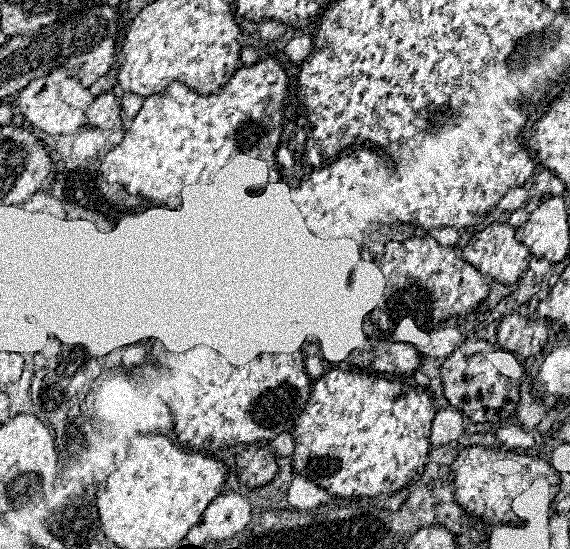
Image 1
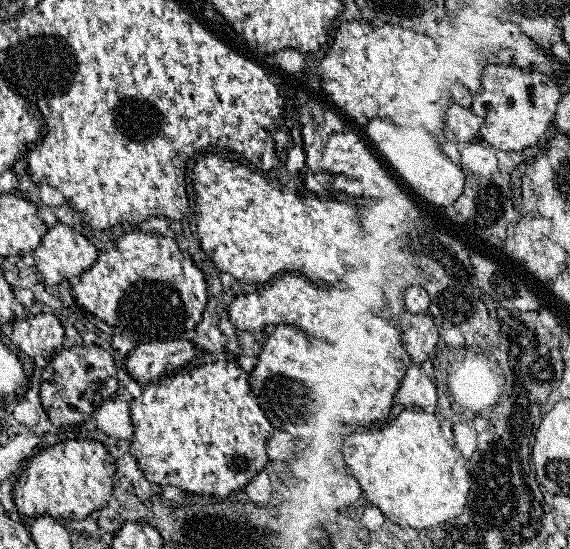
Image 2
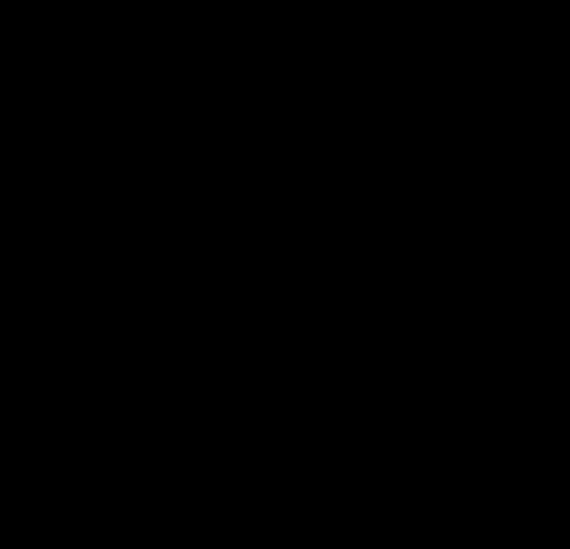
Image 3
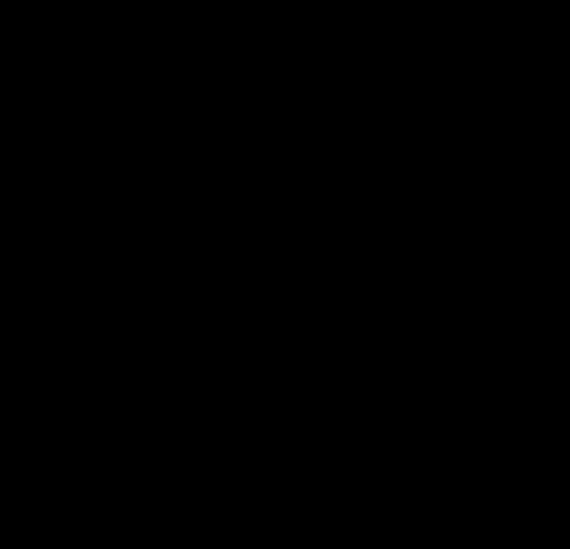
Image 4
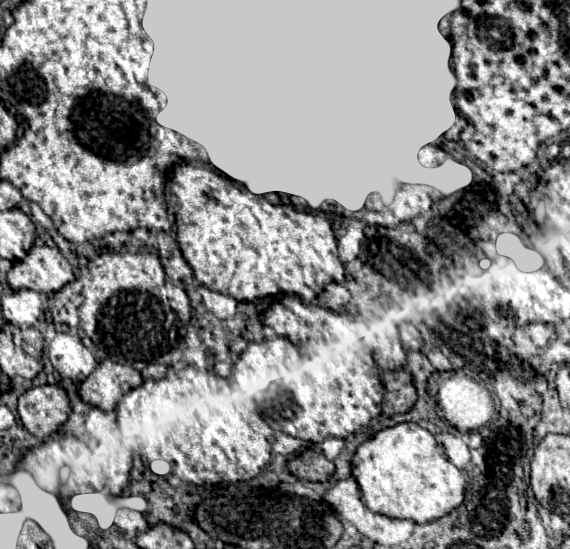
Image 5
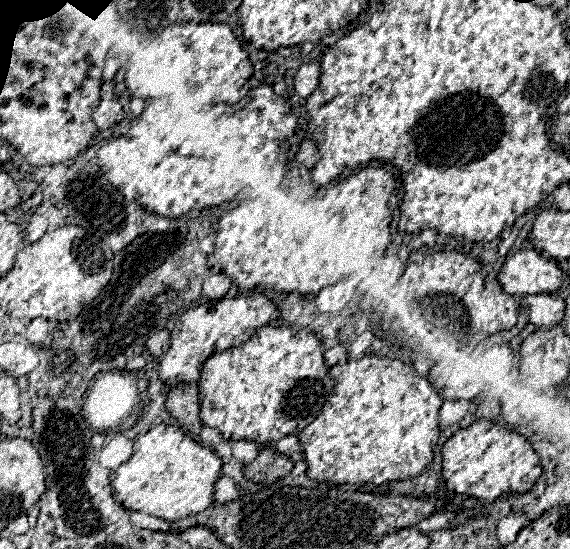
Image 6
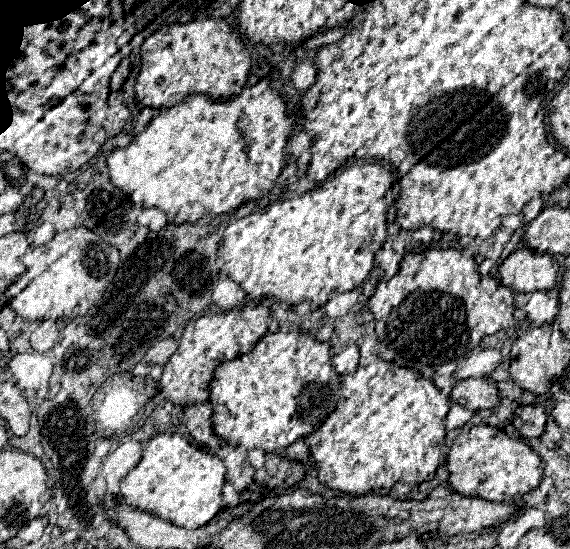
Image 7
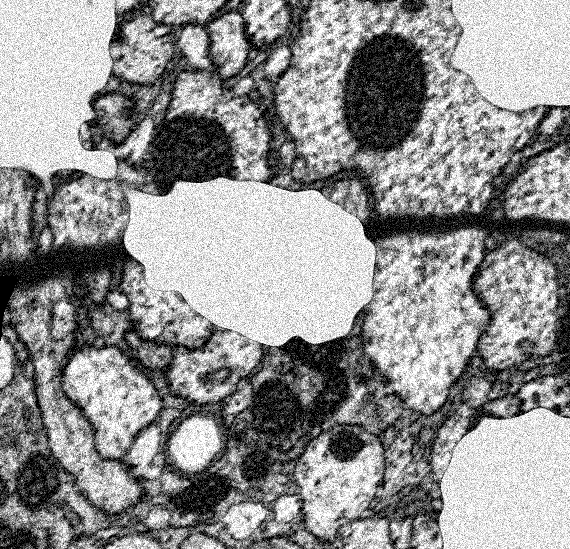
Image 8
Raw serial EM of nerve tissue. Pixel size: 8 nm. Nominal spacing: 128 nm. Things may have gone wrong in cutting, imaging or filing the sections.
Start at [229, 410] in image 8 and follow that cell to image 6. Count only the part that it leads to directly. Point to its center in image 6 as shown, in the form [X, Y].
[159, 342]

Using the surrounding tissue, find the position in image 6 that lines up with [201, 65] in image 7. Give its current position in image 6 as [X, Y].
[206, 71]

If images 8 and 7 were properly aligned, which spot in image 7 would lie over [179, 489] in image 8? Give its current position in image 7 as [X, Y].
[79, 431]

